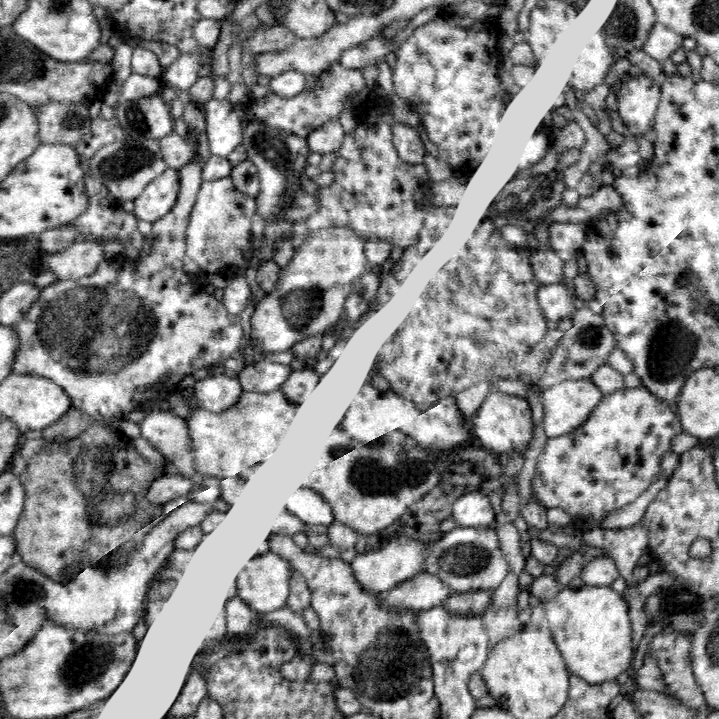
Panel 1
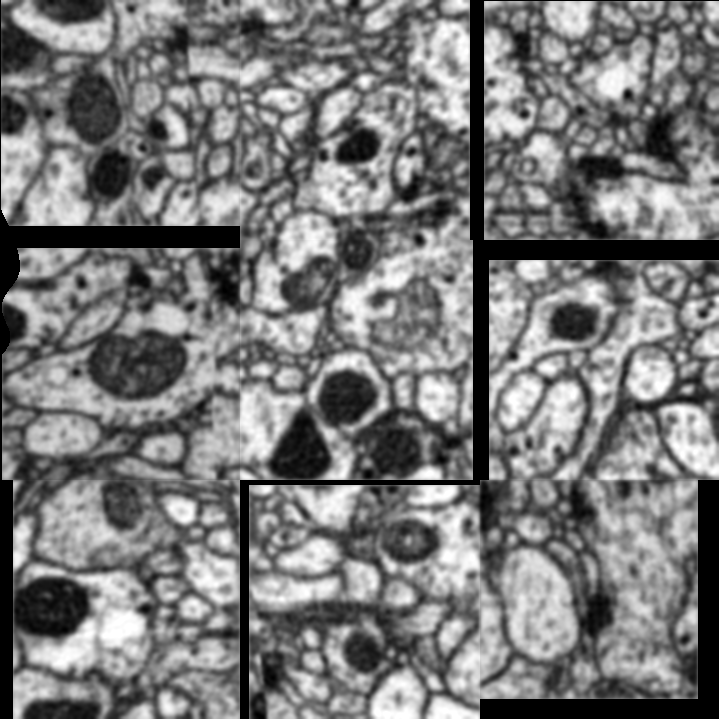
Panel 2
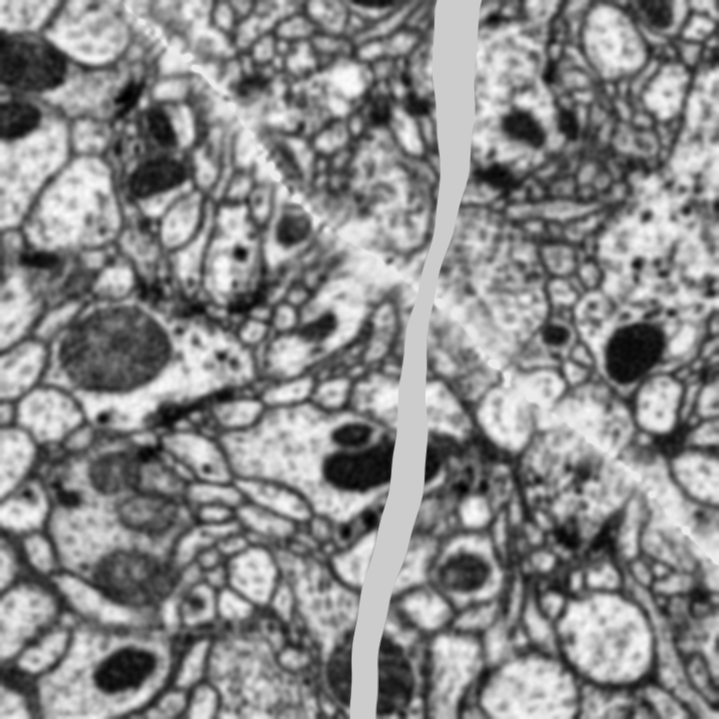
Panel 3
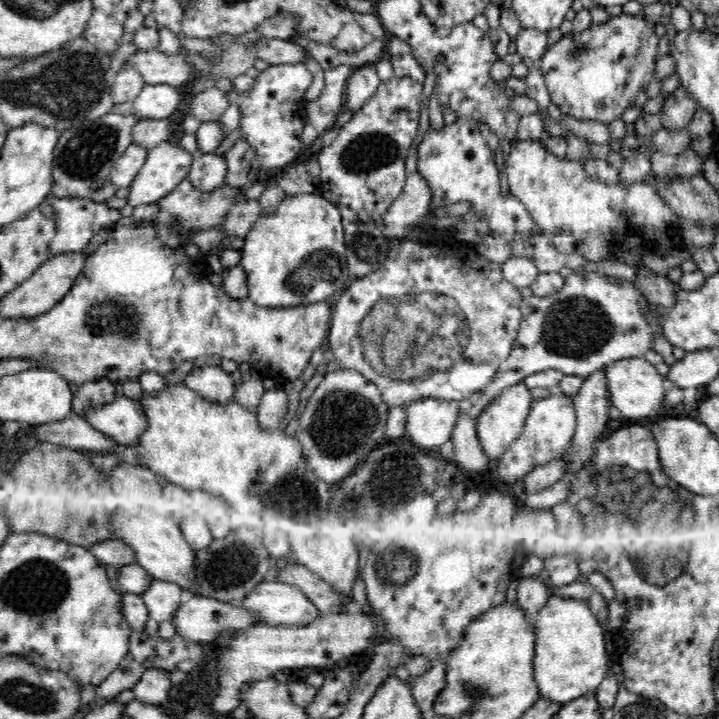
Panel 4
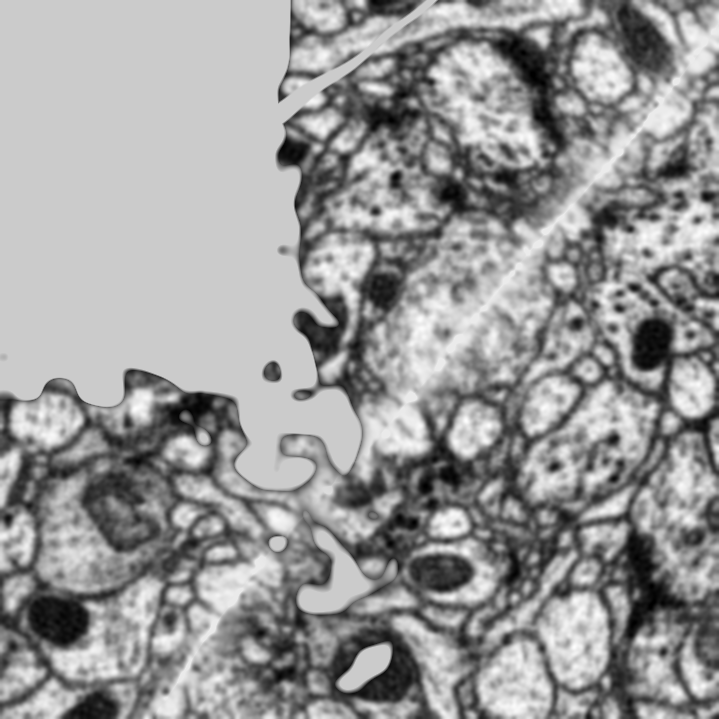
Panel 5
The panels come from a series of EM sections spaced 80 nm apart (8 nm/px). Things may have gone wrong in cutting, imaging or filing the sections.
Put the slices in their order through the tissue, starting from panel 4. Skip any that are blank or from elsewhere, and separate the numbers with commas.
4, 2, 5, 1, 3

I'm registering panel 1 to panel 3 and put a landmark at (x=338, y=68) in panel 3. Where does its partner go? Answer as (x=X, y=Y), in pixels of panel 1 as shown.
(x=331, y=78)

